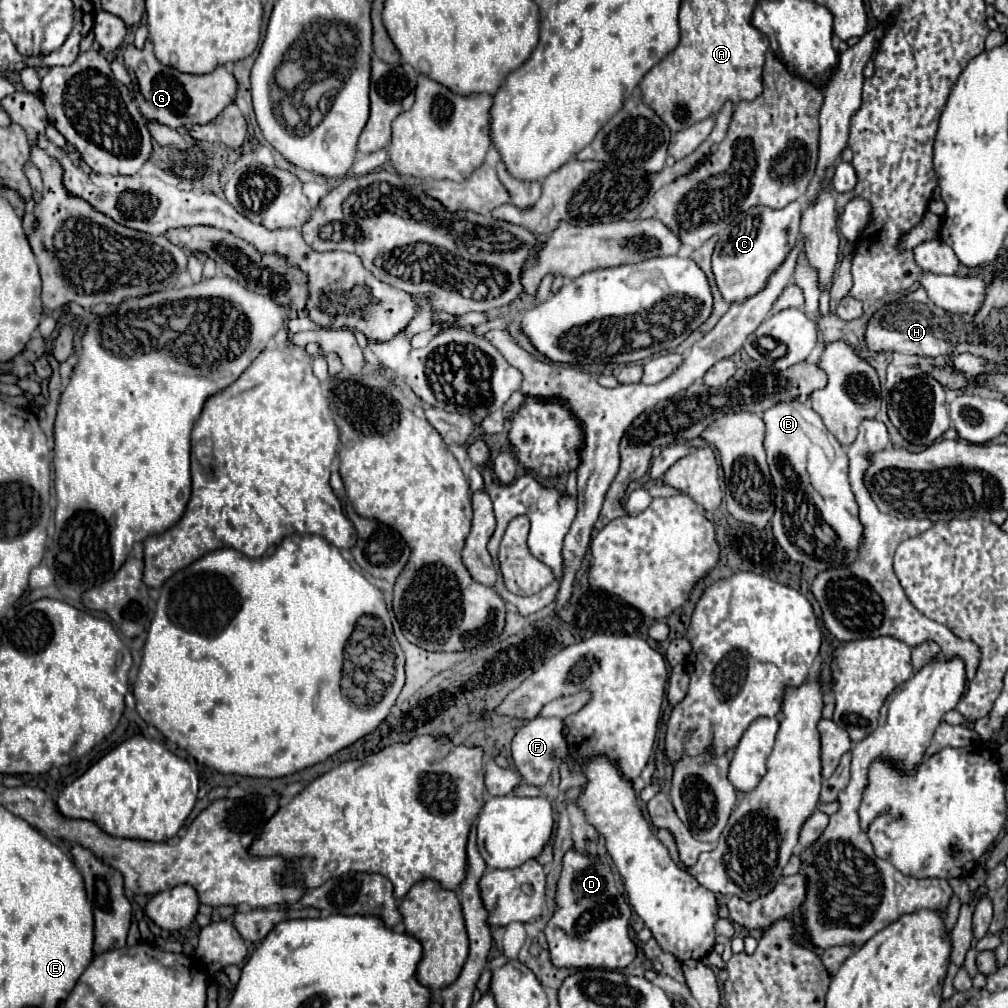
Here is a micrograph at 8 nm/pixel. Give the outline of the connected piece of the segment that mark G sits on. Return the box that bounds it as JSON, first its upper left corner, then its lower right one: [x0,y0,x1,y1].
[124,41,236,129]

